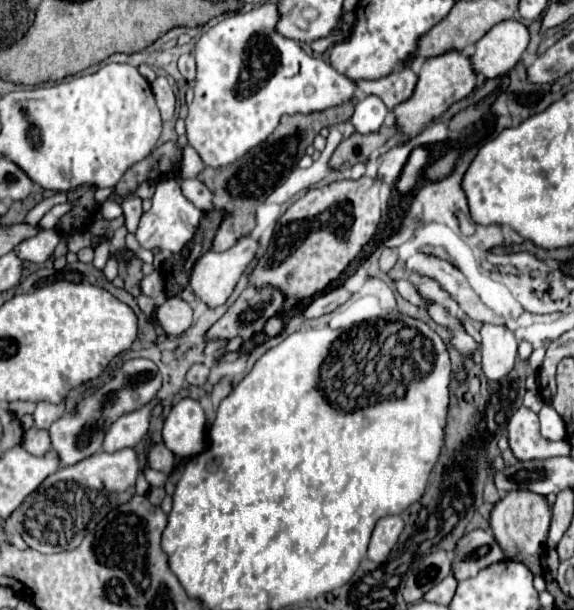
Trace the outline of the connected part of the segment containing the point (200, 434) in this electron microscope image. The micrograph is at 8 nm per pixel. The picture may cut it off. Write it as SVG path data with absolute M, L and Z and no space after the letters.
M196 399L178 401L164 419L164 445L178 457L192 457L206 449L206 417Z

